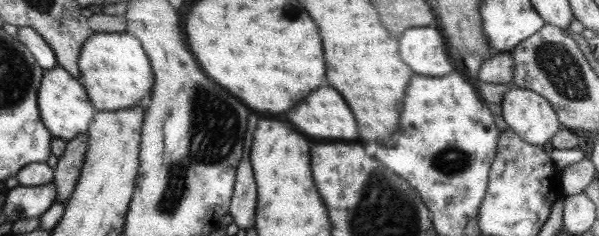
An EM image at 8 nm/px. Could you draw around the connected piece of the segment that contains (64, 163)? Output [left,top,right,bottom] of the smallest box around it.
[52,133,88,202]

